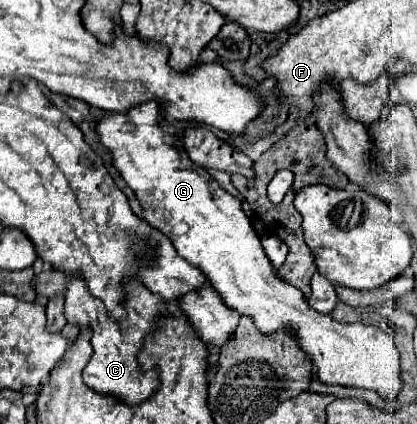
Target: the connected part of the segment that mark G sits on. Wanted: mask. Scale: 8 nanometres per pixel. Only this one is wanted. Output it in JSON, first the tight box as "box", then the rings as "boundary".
{"box":[92,101,400,401],"boundary":[[[154,101],[134,105],[124,113],[94,109],[92,117],[96,119],[96,135],[112,153],[116,171],[136,193],[144,219],[168,235],[178,255],[198,265],[214,285],[202,285],[180,297],[180,309],[202,341],[222,347],[232,337],[240,315],[250,315],[262,333],[290,325],[306,355],[312,357],[320,381],[376,389],[390,401],[398,397],[400,365],[392,339],[378,327],[334,323],[330,315],[314,311],[298,287],[282,283],[240,201],[226,193],[204,167],[192,163],[176,137],[160,129]]]}

